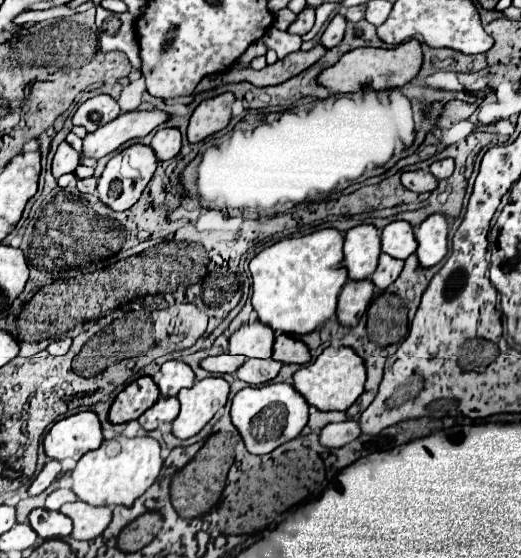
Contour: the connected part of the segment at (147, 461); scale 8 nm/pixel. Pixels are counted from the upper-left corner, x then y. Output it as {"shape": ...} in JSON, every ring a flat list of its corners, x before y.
{"shape":[[118,436,78,460,72,472,72,492,78,496,78,500,90,506,132,506,134,500,140,498,154,484,160,468,160,444,154,438]]}

